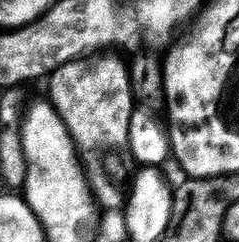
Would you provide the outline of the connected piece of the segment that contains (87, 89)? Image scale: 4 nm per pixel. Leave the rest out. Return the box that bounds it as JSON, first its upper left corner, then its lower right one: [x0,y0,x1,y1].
[49,57,137,210]

